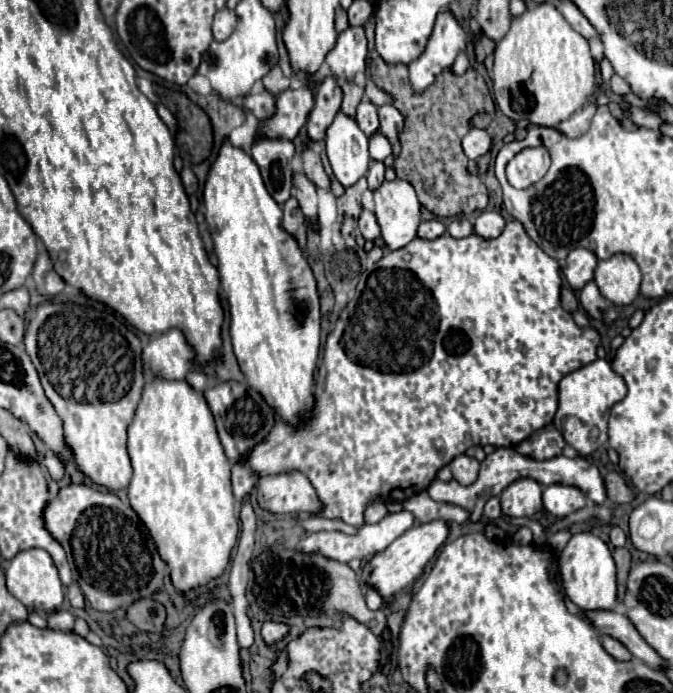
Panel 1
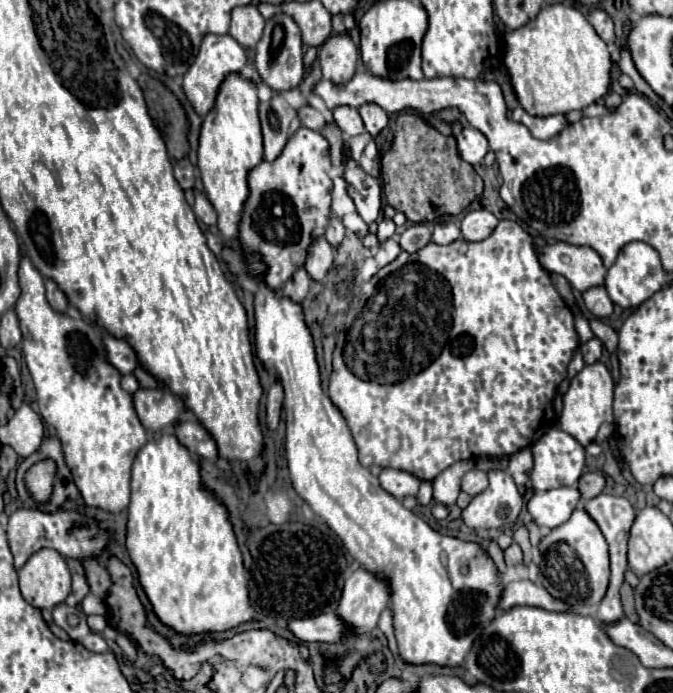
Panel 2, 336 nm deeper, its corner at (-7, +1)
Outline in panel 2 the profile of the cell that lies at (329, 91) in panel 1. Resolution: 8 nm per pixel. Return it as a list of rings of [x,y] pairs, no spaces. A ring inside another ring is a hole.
[[[300,127],[288,139],[282,155],[276,161],[262,161],[256,169],[252,169],[248,175],[250,197],[246,201],[238,235],[240,251],[224,247],[222,253],[228,269],[236,275],[246,275],[244,255],[256,251],[268,263],[266,285],[270,289],[280,289],[294,275],[294,271],[304,265],[306,249],[314,241],[314,237],[324,235],[332,193],[330,171],[332,163],[328,141],[320,131],[306,127]]]

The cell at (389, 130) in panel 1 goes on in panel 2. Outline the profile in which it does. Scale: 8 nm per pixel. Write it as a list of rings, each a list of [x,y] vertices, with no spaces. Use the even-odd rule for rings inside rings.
[[[366,103],[366,105],[362,105],[358,111],[360,111],[360,117],[362,117],[362,121],[364,121],[366,131],[368,131],[372,137],[376,137],[376,135],[388,125],[388,115],[386,115],[386,111],[384,111],[382,107],[374,105],[374,103]]]

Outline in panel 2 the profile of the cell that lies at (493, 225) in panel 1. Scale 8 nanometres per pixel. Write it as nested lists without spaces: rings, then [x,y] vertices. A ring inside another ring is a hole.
[[[480,209],[480,211],[470,211],[464,219],[462,219],[462,237],[466,241],[482,241],[486,239],[498,225],[498,219],[494,213]]]

